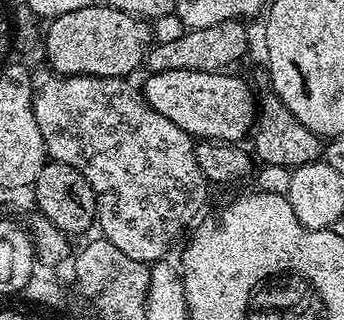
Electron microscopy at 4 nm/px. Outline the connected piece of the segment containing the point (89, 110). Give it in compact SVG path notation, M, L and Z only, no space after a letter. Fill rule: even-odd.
M43 69L43 71L35 70L32 78L34 80L32 113L36 113L36 126L40 129L40 137L46 146L46 154L53 162L72 165L72 169L84 173L88 185L92 185L94 196L96 197L96 213L98 214L96 227L97 230L102 230L99 231L101 238L108 240L112 245L116 245L116 249L120 249L120 253L125 253L127 257L132 257L132 261L153 265L165 260L167 258L166 250L177 241L178 234L186 226L189 228L203 214L202 206L206 203L208 182L196 161L196 153L194 152L195 140L188 133L184 133L184 129L180 129L180 125L172 125L172 121L168 121L168 117L156 113L156 109L149 107L141 90L137 86L133 87L130 81L125 78L113 79L112 77L92 77L91 75L60 75L49 69Z

